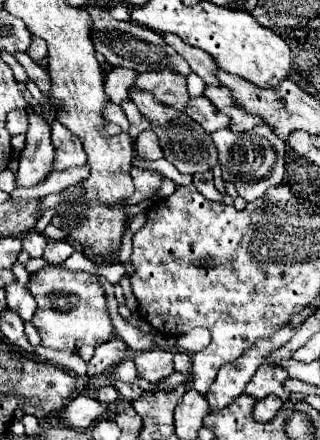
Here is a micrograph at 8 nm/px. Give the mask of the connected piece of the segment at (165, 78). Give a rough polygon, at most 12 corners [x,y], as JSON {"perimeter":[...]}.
{"perimeter":[[171,69],[139,73],[133,87],[183,109],[185,77]]}

